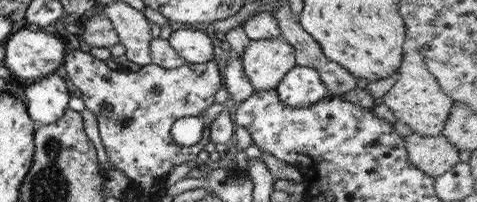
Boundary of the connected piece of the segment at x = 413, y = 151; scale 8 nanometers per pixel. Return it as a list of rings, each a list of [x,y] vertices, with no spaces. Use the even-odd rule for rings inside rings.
[[[415,133],[403,138],[403,147],[410,162],[425,175],[436,178],[458,162],[458,151],[442,135],[421,136]]]

